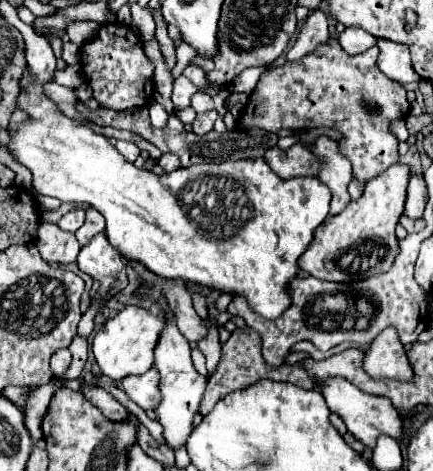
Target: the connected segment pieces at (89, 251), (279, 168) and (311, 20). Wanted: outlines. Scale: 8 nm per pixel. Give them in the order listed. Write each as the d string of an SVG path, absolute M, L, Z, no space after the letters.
M97 233L81 249L81 253L77 257L77 265L79 265L81 271L85 271L87 275L95 277L101 283L93 301L99 299L99 297L111 299L115 293L123 291L125 285L127 285L125 263L121 259L119 251L115 251L111 247L105 233Z
M301 143L289 147L287 151L273 147L267 153L267 165L281 177L281 179L293 179L293 177L317 177L323 163Z
M321 9L313 11L307 21L301 27L301 33L297 35L295 45L285 53L287 61L303 59L305 55L313 53L317 47L325 45L329 41L329 29L327 29L327 17Z

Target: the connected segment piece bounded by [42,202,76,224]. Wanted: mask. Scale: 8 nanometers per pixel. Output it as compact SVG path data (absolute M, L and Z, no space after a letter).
M62 203L61 206L55 210L55 211L45 211L42 214L42 219L53 223L53 224L57 224L59 219L68 211L70 211L71 209L75 209L76 207L71 207L71 203Z

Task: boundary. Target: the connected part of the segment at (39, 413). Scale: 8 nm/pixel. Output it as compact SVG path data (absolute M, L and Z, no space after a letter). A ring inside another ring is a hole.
M47 383L39 389L27 391L25 395L25 423L31 431L33 441L41 439L41 419L45 417L45 411L49 407L49 399L51 395L59 389L59 383Z

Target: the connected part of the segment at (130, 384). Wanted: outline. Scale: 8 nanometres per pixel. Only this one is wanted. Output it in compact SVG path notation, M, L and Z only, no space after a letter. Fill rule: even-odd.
M155 367L143 375L127 375L125 379L121 379L127 397L145 411L153 409L155 403L159 403L157 383L159 383L159 373L155 371Z

